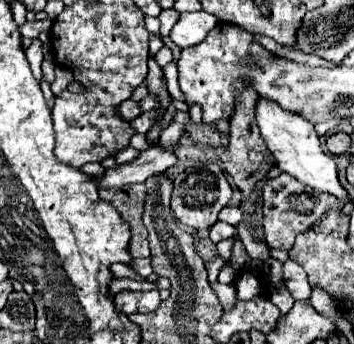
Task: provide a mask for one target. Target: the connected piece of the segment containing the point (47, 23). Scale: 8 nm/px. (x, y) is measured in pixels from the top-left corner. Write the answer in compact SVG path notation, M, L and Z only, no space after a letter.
M45 19L45 21L25 21L21 27L19 27L19 33L21 37L29 37L29 39L35 39L39 37L39 31L43 29L49 29L51 27L51 19Z

